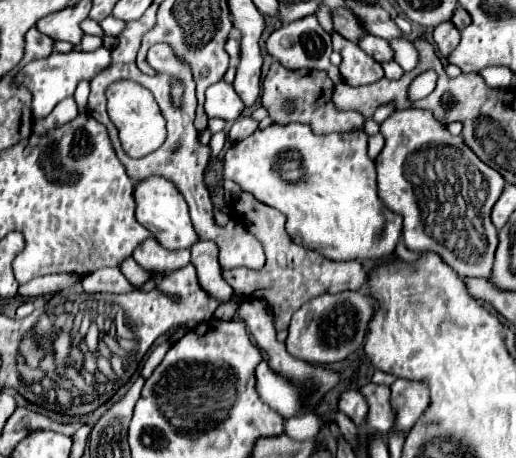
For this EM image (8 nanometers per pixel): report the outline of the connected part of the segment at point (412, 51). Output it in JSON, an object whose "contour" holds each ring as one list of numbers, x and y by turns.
{"contour":[[396,39,390,42,394,50,394,61,396,61,404,70,409,72,419,63,418,52,411,41,407,39]]}

